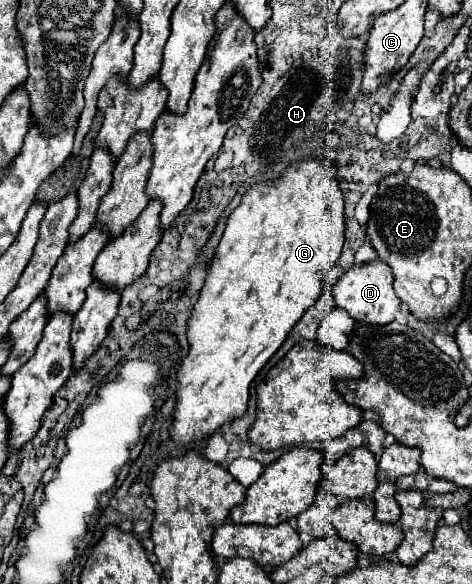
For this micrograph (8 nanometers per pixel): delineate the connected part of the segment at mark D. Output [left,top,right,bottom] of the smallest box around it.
[334,261,402,325]

